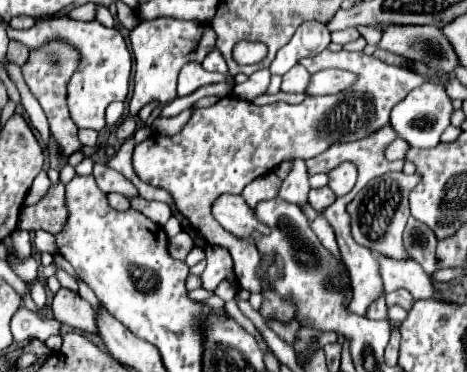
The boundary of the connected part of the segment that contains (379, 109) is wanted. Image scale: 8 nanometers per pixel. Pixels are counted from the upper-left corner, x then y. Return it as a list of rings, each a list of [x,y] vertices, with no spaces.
[[[324,50],[318,56],[302,58],[300,64],[310,72],[326,68],[342,68],[358,74],[354,88],[334,96],[306,98],[298,106],[286,102],[274,102],[268,106],[256,106],[236,96],[224,96],[210,108],[196,108],[192,118],[176,136],[150,136],[134,148],[132,166],[136,176],[156,188],[170,192],[180,214],[192,224],[194,230],[208,242],[228,248],[234,260],[234,272],[240,288],[250,292],[262,292],[260,278],[256,274],[260,254],[252,242],[236,240],[234,234],[224,230],[212,216],[210,206],[220,194],[240,194],[246,184],[272,172],[280,162],[290,158],[312,158],[324,152],[330,144],[350,142],[364,138],[366,134],[388,124],[390,110],[406,98],[410,90],[422,84],[422,76],[380,62],[364,52],[330,52]]]

